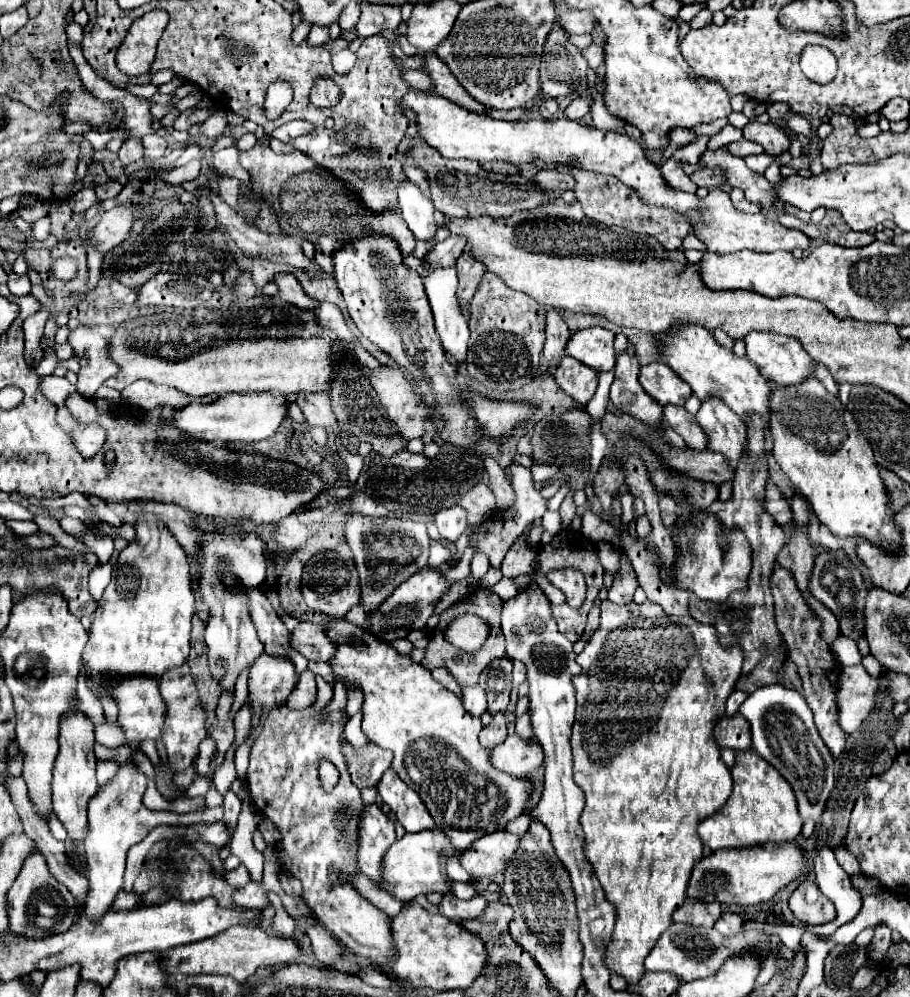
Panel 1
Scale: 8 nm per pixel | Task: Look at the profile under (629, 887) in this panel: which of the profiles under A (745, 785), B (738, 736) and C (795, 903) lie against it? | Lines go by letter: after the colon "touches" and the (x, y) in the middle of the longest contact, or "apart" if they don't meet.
A: touches (717, 811)
B: touches (714, 731)
C: apart

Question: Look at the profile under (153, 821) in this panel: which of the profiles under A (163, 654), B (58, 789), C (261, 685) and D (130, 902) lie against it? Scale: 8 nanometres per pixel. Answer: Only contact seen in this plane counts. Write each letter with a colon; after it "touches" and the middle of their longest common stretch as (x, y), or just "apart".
A: apart
B: touches (87, 814)
C: apart
D: touches (115, 899)

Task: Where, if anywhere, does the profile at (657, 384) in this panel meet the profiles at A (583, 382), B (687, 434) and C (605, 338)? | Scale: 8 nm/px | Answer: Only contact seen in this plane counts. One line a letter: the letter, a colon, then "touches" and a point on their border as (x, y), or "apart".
A: apart
B: touches (674, 405)
C: apart

